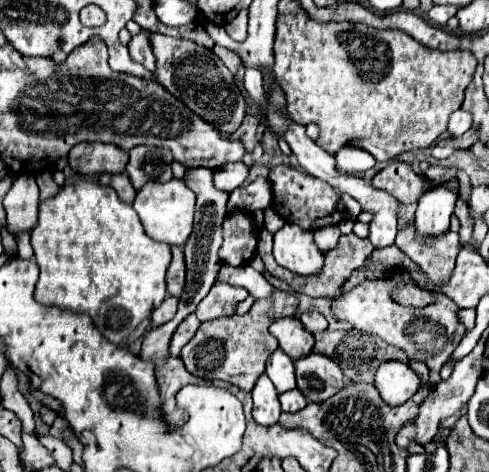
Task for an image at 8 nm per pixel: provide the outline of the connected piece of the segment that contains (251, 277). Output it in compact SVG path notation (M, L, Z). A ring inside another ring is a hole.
M223 264L217 280L239 286L239 288L245 288L253 298L267 298L267 294L273 292L273 286L265 280L265 276L257 270L253 270L249 264L239 266L239 268Z

